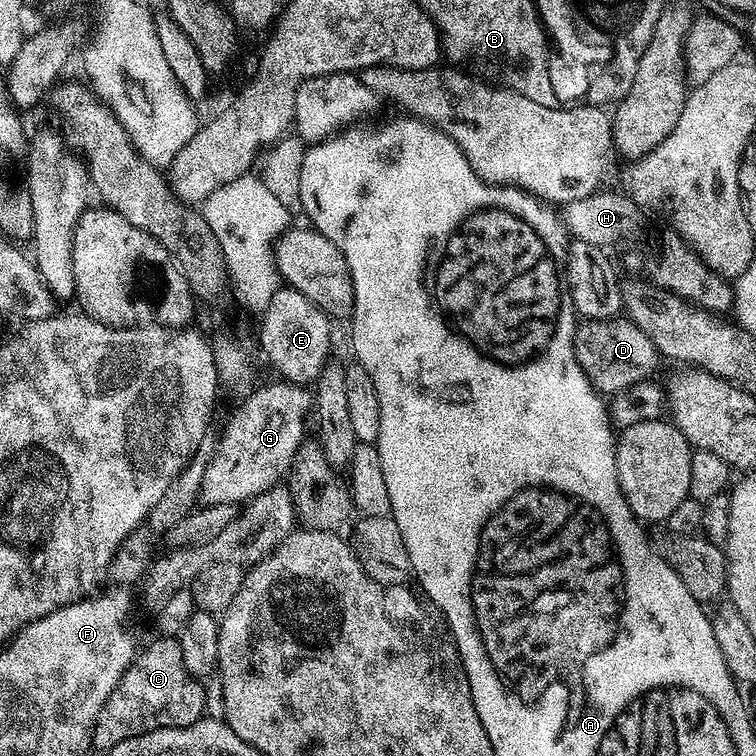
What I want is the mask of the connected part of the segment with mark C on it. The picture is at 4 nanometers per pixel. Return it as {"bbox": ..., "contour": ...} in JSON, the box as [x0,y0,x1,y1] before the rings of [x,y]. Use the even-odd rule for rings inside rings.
{"bbox":[91,638,205,750],"contour":[[[156,638],[156,641],[141,656],[139,653],[133,659],[132,665],[119,677],[118,686],[114,686],[110,698],[106,698],[96,719],[96,724],[92,727],[91,747],[93,749],[103,750],[126,738],[134,738],[138,734],[153,732],[159,728],[185,728],[205,715],[204,688],[200,685],[203,683],[192,677],[186,670],[186,666],[182,662],[179,639]]]}

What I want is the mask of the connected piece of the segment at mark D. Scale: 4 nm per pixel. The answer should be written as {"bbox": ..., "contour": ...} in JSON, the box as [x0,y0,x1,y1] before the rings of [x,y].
{"bbox":[572,318,658,394],"contour":[[[627,318],[585,319],[584,325],[575,329],[572,350],[576,361],[597,393],[615,394],[647,381],[648,374],[656,364],[658,351],[638,330],[638,326]]]}

